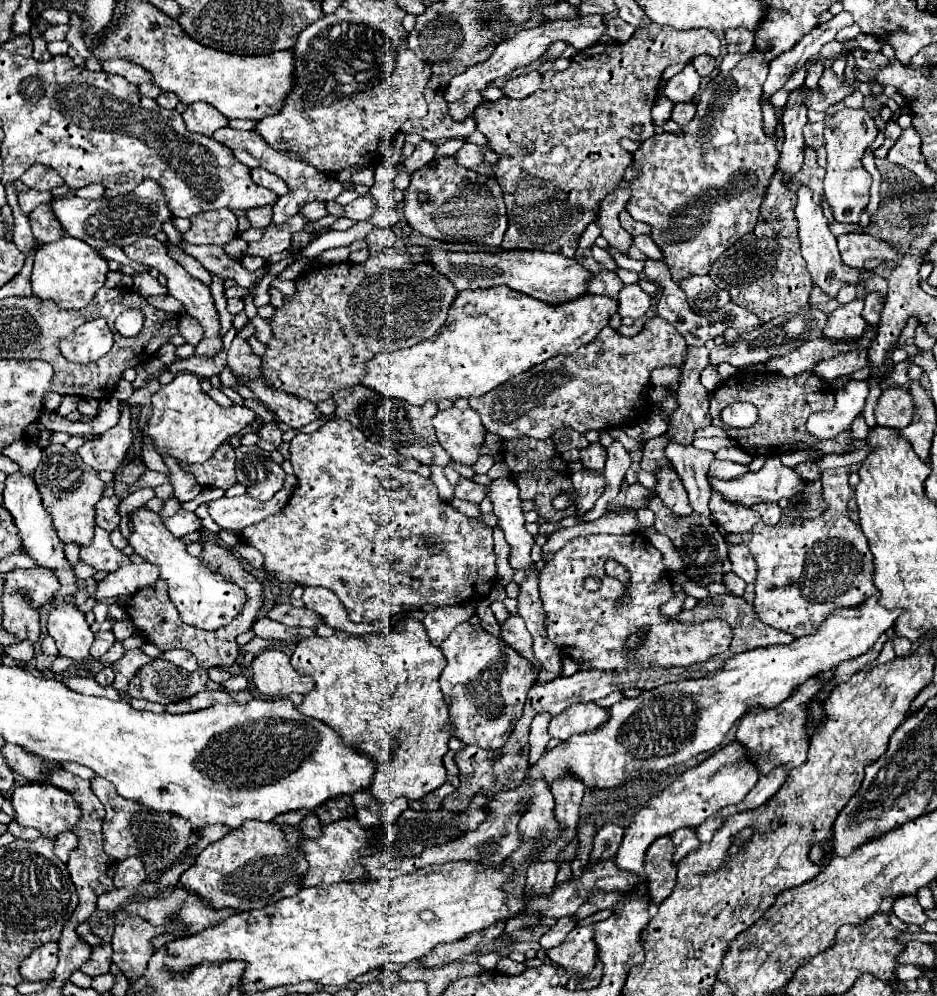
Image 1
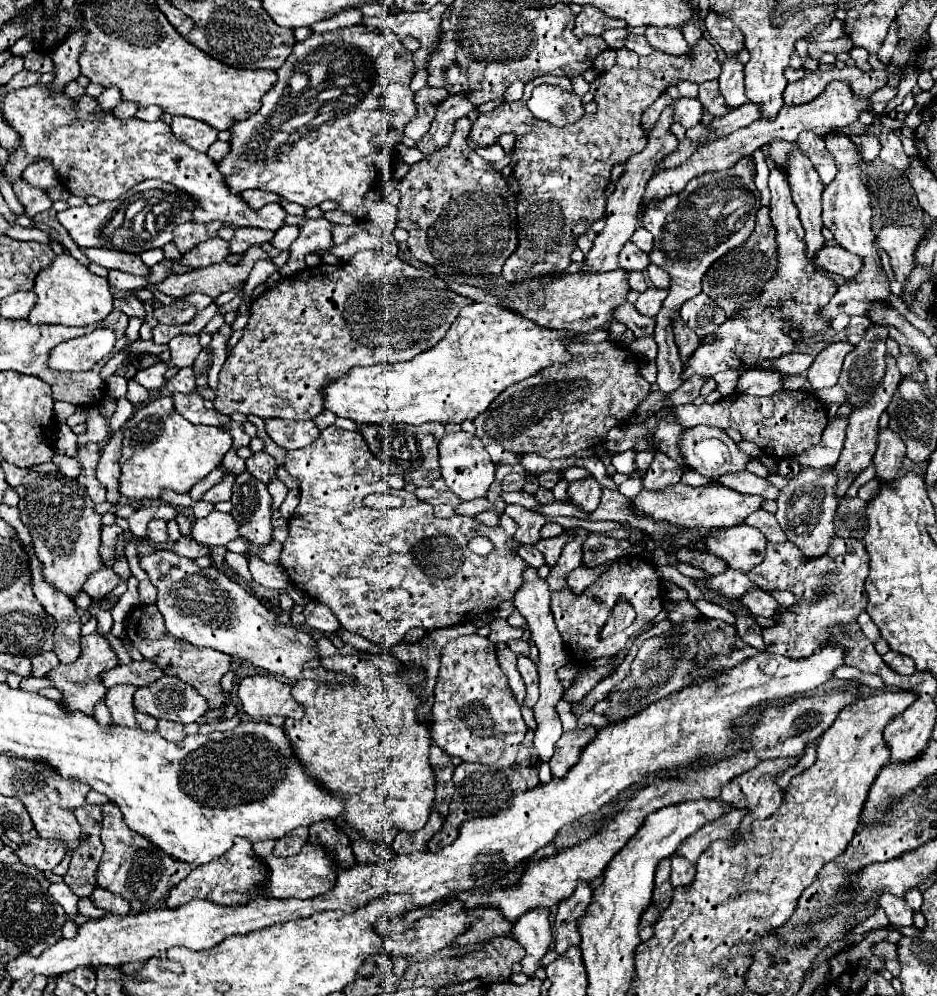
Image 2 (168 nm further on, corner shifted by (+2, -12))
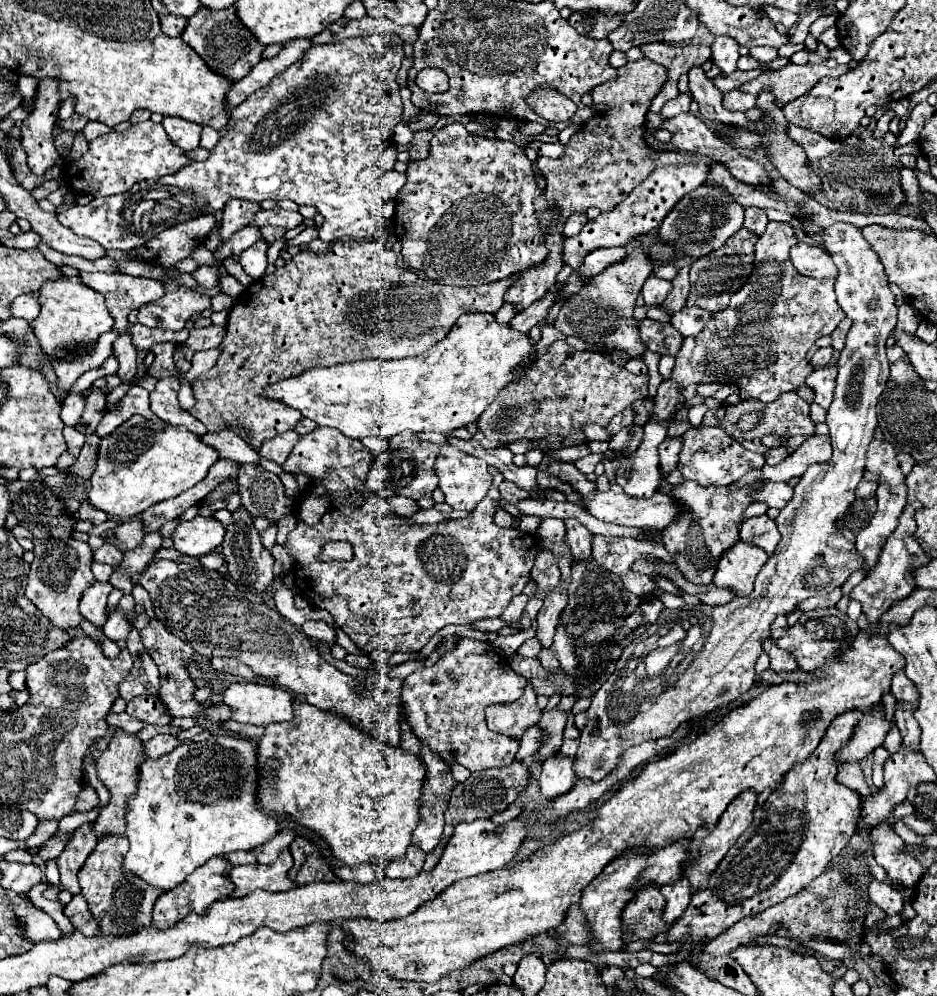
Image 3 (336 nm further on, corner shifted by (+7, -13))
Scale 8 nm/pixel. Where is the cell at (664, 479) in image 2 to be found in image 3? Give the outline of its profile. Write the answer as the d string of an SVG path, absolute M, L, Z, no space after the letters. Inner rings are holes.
M668 437L668 439L664 439L660 443L658 453L660 453L660 469L662 469L662 475L666 475L666 473L670 473L670 471L676 469L680 449L682 449L680 437Z

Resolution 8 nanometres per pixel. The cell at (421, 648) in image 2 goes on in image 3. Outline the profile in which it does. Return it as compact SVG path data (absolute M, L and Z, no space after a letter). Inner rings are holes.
M422 747L422 759L428 769L428 779L420 795L420 821L412 833L412 845L422 849L424 853L432 853L432 849L440 841L444 827L444 811L448 807L450 793L456 781L450 773L450 765L436 761L436 753Z

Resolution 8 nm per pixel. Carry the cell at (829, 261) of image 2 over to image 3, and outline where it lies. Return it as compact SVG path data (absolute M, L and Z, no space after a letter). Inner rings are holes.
M796 243L790 249L790 261L796 267L796 271L800 271L800 275L804 277L826 279L826 277L836 277L838 273L832 257L810 243Z

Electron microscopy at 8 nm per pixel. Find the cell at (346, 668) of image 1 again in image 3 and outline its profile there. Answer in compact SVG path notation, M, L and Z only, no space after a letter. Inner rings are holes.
M296 699L294 701L294 719L290 723L272 723L264 729L264 735L258 739L258 787L256 787L256 799L260 803L260 807L266 813L272 815L282 815L288 821L300 825L300 827L308 827L312 831L316 831L330 847L332 855L342 861L344 865L352 867L352 865L360 865L360 863L376 863L376 865L386 865L388 861L402 861L404 853L410 845L412 839L412 831L416 829L416 821L418 821L418 799L422 793L422 779L424 779L424 767L420 765L420 761L414 755L408 755L402 747L386 747L382 743L378 743L376 739L368 737L366 733L362 733L360 729L356 729L354 725L350 725L346 719L336 717L334 713L326 713L320 711L312 705L308 705L306 701Z

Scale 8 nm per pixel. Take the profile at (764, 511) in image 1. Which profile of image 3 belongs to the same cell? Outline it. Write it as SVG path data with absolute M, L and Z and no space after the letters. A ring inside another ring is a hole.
M762 515L762 517L750 517L742 523L740 539L744 539L746 543L758 545L768 555L772 555L780 541L780 533L776 529L776 523L768 515Z

